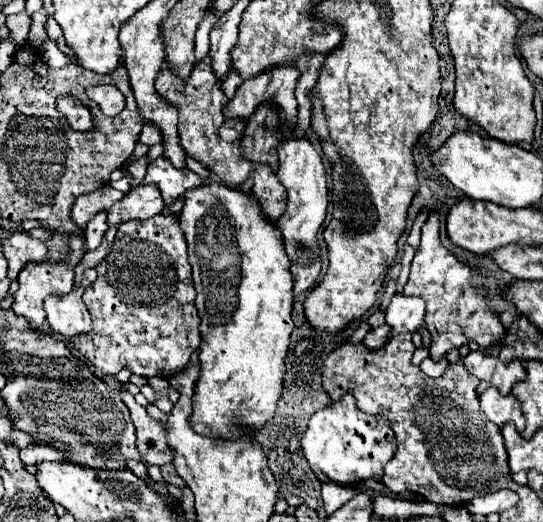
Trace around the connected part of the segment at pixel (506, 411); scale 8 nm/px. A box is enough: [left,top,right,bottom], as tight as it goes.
[479,387,525,433]

